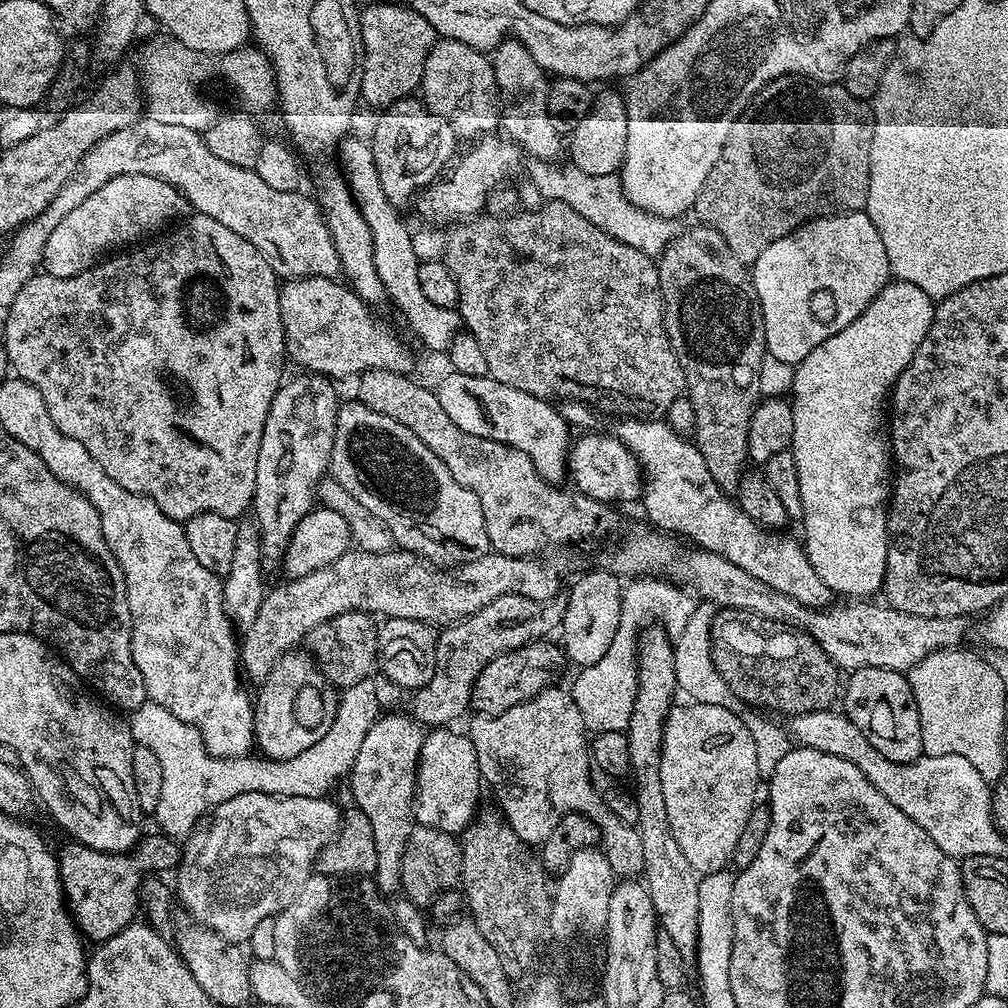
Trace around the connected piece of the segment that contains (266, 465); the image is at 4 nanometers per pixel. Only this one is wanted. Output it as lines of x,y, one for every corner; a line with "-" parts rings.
289,375
274,394
274,402
270,402
270,414
266,414
266,426
262,430
262,446
258,446
256,489
252,495
251,511
256,512
254,523
260,530
260,548
264,552
265,565
268,566
279,565
285,559
298,522
302,522
305,514
312,511
317,503
316,486
325,479
332,463
336,415
342,407
341,401
336,401
337,385
329,377
296,375
300,376

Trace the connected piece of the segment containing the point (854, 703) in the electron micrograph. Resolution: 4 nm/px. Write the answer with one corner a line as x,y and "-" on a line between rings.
858,668
849,676
852,677
848,685
842,688
842,711
862,734
866,734
866,742
870,742
878,754
890,758
890,762
905,764
925,755
922,722
911,679
903,672
885,668

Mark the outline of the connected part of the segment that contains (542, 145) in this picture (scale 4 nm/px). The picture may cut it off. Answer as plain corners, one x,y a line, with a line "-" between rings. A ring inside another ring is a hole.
506,38
498,45
491,55
492,69
494,70
495,86
499,92
500,100
500,125
503,133
519,146
525,153
529,152
532,160
543,160
545,162
556,162
565,151
566,144
554,126
549,116
548,89
550,80
544,68
538,66
533,56
515,38

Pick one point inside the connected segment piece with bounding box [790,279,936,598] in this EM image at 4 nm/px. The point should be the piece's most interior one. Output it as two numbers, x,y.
841,448

